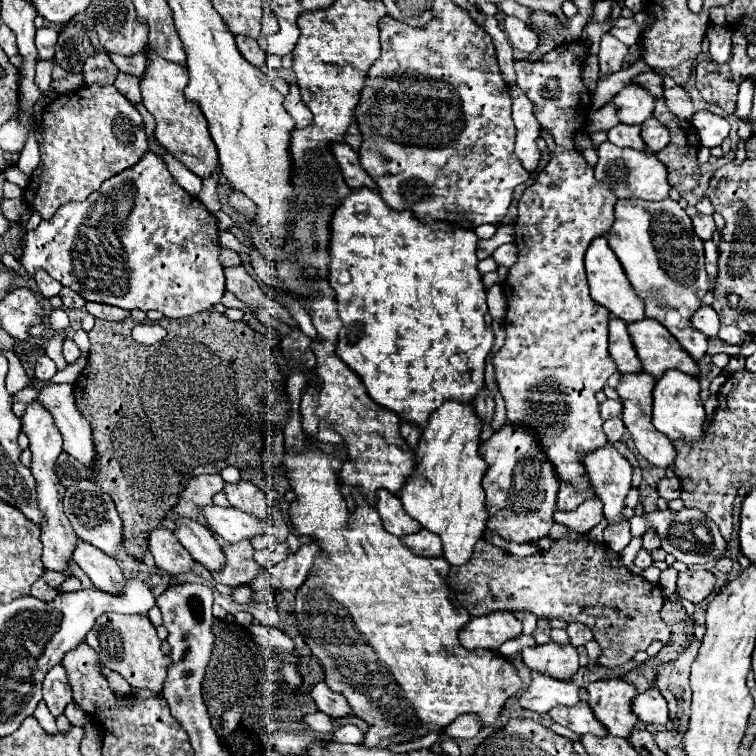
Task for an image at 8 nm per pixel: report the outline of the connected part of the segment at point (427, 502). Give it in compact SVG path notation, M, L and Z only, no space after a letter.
M446 400L428 420L420 446L416 446L416 470L400 492L404 510L422 524L422 528L438 534L444 544L444 558L452 566L470 560L474 544L486 530L486 502L482 492L482 476L486 462L478 454L482 420L474 416L472 404Z

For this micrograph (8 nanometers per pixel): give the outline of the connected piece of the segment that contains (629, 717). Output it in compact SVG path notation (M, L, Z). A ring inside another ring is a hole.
M608 678L592 682L586 692L594 716L608 730L608 734L628 738L638 724L638 718L632 712L632 698L638 690L622 678Z

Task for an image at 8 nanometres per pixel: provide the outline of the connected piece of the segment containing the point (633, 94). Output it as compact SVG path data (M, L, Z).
M628 84L624 90L620 90L614 96L616 112L620 122L624 124L642 124L652 116L654 110L654 98L636 84Z

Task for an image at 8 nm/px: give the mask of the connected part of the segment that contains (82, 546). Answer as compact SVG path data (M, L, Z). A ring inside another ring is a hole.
M78 542L76 550L74 550L74 562L90 576L92 584L98 590L110 592L110 594L122 592L126 578L124 578L122 570L118 568L116 560L106 556L102 550L94 548L92 544Z

